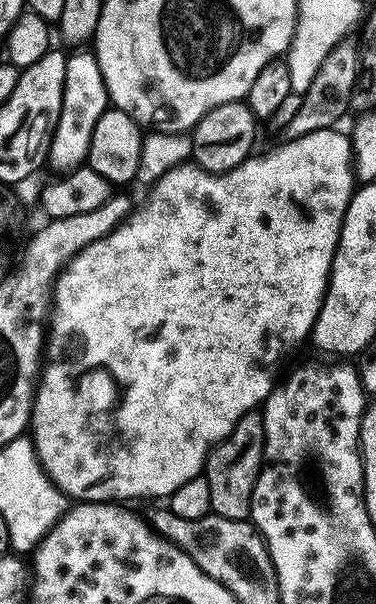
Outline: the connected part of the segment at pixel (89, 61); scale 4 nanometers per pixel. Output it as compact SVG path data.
M81 51L66 58L64 71L63 101L60 105L59 121L53 130L49 146L48 166L59 173L82 166L89 156L90 135L94 132L95 122L108 108L109 98L102 71L98 67L94 52Z

